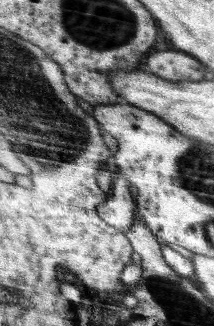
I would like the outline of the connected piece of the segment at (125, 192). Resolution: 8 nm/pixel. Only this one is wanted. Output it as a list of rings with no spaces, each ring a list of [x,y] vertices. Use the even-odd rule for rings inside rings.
[[[117,173],[111,198],[106,204],[99,206],[99,215],[111,226],[127,232],[134,227],[136,200],[131,194],[133,183],[124,175]]]

